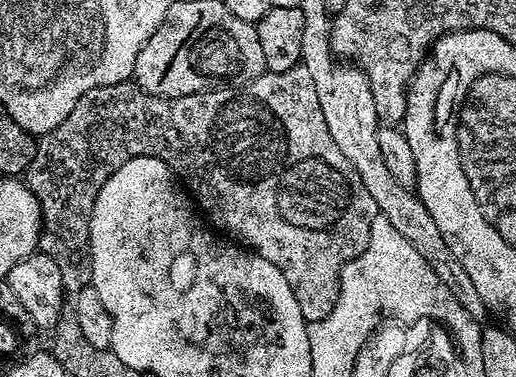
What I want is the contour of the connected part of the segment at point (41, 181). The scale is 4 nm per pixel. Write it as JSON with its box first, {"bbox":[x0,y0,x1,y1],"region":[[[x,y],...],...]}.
{"bbox":[25,65,379,325],"region":[[[300,65],[293,69],[285,69],[285,73],[273,73],[272,71],[266,70],[261,77],[257,77],[248,83],[220,85],[214,89],[198,91],[192,95],[177,97],[176,99],[163,99],[159,95],[147,95],[133,81],[118,83],[117,85],[101,85],[97,89],[89,89],[89,93],[85,93],[85,97],[81,97],[81,101],[77,105],[73,105],[73,113],[69,113],[69,117],[65,117],[65,121],[61,121],[61,125],[57,125],[57,129],[53,129],[48,135],[42,136],[42,138],[36,142],[35,156],[29,165],[29,169],[25,173],[27,188],[37,197],[39,208],[43,214],[43,230],[39,232],[38,250],[44,255],[53,257],[53,261],[57,264],[57,269],[61,273],[61,285],[68,296],[74,297],[81,289],[91,286],[91,214],[93,213],[93,205],[97,201],[97,193],[101,193],[105,181],[109,181],[109,177],[113,177],[113,173],[117,173],[117,169],[121,169],[121,165],[125,165],[125,161],[129,161],[133,157],[141,157],[142,155],[152,155],[161,161],[165,161],[165,165],[169,165],[169,169],[175,174],[176,180],[186,188],[190,198],[197,204],[198,210],[209,220],[212,228],[218,229],[224,236],[230,237],[234,242],[254,251],[256,255],[265,257],[265,261],[269,261],[271,264],[277,265],[277,269],[281,269],[282,275],[285,276],[285,281],[289,281],[289,289],[293,289],[293,297],[297,297],[297,306],[301,309],[301,317],[308,325],[321,321],[330,313],[339,296],[339,274],[341,273],[341,269],[350,259],[355,259],[359,256],[365,249],[365,245],[369,245],[369,233],[373,229],[375,216],[379,214],[379,206],[373,201],[373,196],[369,194],[369,189],[365,189],[365,181],[361,181],[357,169],[353,169],[353,165],[349,165],[349,157],[345,157],[345,153],[341,153],[340,147],[337,146],[337,141],[333,141],[333,136],[329,134],[329,125],[325,125],[325,113],[321,113],[321,101],[317,101],[317,85],[313,85],[313,76],[310,75],[309,69],[305,69]]]}

